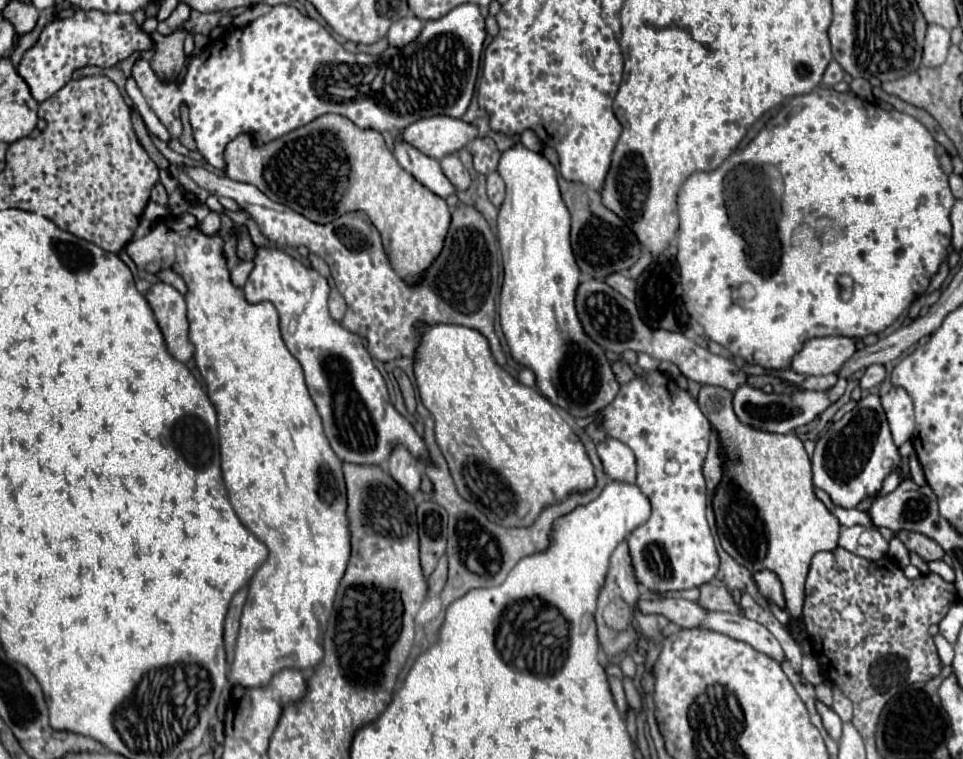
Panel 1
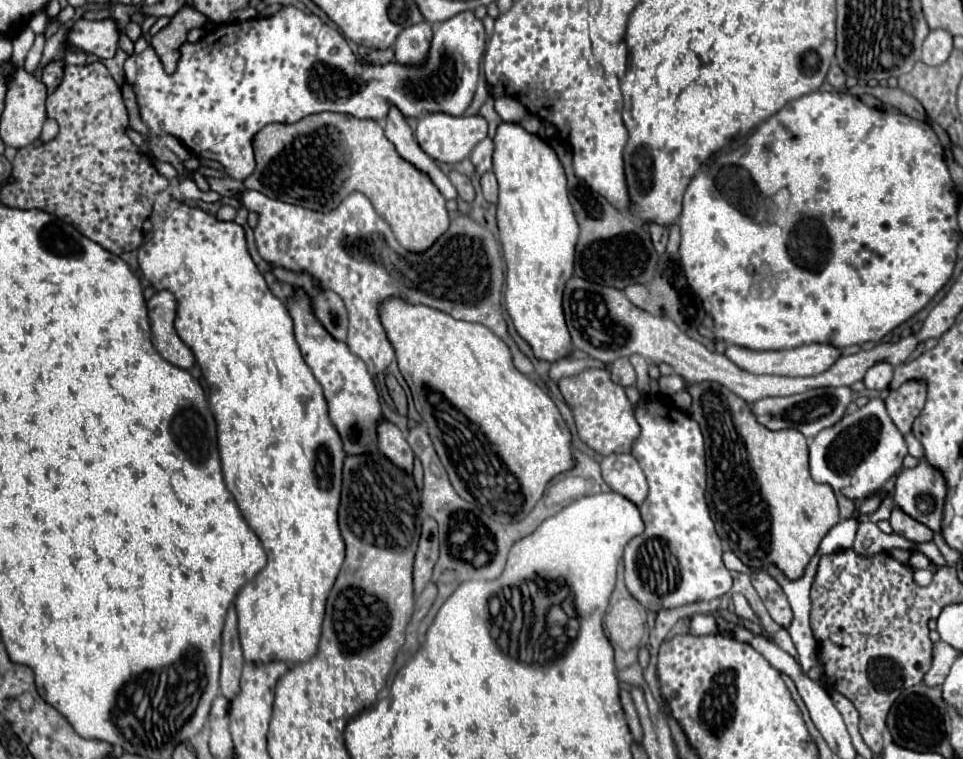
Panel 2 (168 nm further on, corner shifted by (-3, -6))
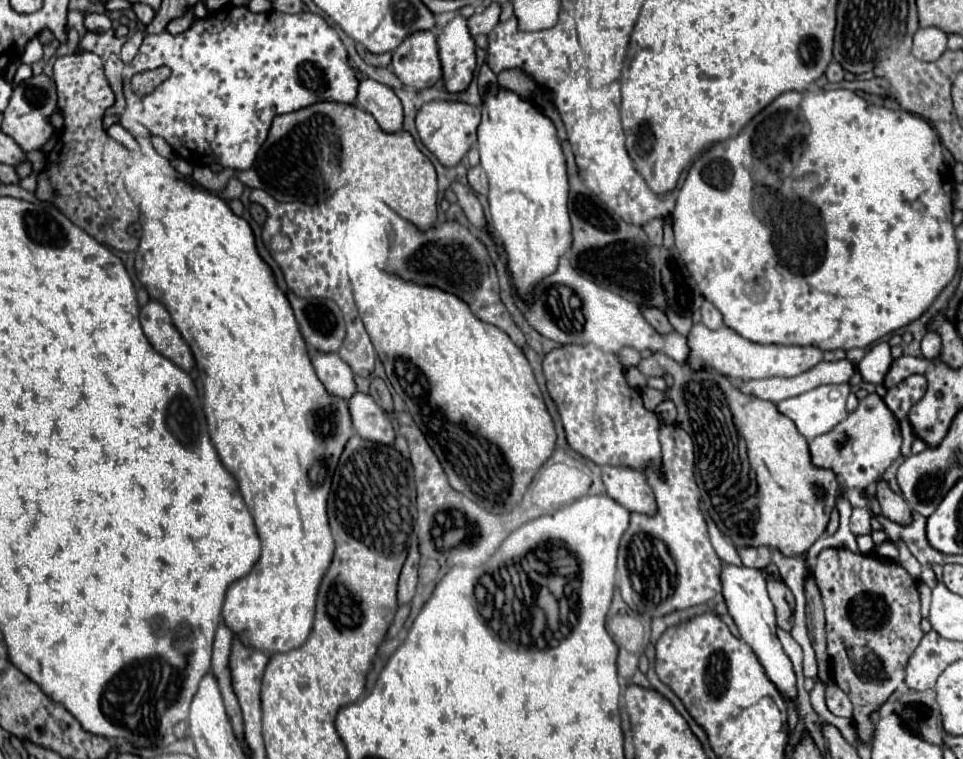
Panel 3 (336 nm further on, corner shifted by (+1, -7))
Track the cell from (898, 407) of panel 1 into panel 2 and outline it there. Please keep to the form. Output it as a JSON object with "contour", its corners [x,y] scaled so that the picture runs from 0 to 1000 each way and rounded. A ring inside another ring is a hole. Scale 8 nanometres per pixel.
{"contour":[[[939,505],[933,513],[924,515],[920,526],[920,539],[937,573],[943,573],[947,568],[947,557],[960,539],[960,528],[962,528],[960,505]]]}

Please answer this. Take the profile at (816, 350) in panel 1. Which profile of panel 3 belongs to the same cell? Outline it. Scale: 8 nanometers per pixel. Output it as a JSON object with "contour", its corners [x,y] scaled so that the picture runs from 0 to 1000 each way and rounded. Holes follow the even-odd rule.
{"contour":[[[729,424],[721,427],[714,437],[714,482],[717,487],[741,487],[746,493],[768,498],[768,501],[787,501],[787,498],[802,498],[802,495],[829,495],[839,485],[845,485],[854,477],[854,461],[845,456],[814,456],[814,453],[785,453],[771,445],[756,430],[746,435],[733,432]]]}

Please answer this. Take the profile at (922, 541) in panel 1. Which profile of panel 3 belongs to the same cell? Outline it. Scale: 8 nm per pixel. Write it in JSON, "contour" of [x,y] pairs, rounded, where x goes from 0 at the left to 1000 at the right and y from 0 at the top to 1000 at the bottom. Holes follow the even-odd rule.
{"contour":[[[916,630],[910,635],[910,656],[914,661],[916,677],[922,680],[924,685],[935,688],[935,690],[943,690],[947,685],[945,669],[941,664],[941,659],[935,651],[926,648],[924,640],[922,640],[922,635],[916,632]]]}

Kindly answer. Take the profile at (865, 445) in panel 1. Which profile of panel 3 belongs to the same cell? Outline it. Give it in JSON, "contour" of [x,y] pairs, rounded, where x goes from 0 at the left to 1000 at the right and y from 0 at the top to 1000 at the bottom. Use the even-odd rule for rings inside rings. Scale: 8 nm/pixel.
{"contour":[[[908,516],[895,524],[891,538],[881,545],[881,551],[874,553],[864,569],[841,580],[841,598],[847,614],[864,617],[874,630],[879,643],[895,646],[908,638],[918,625],[918,619],[935,601],[935,585],[937,572],[933,551]]]}

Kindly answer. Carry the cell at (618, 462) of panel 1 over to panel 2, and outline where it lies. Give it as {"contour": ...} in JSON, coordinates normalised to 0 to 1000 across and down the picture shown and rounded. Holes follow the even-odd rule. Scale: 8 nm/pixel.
{"contour":[[[636,597],[629,599],[623,610],[625,628],[631,642],[656,663],[665,665],[671,657],[673,639],[663,607],[654,597]]]}

